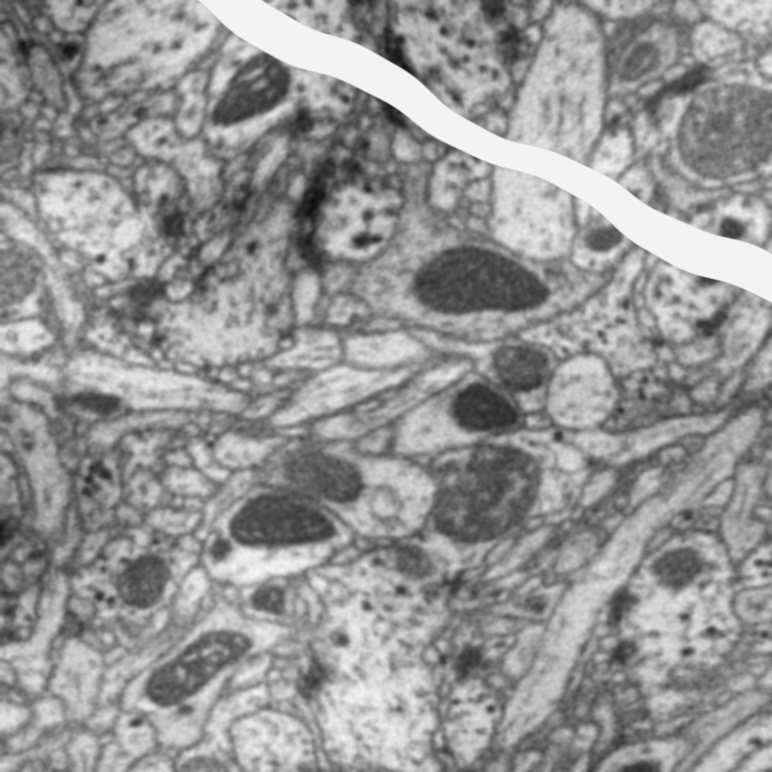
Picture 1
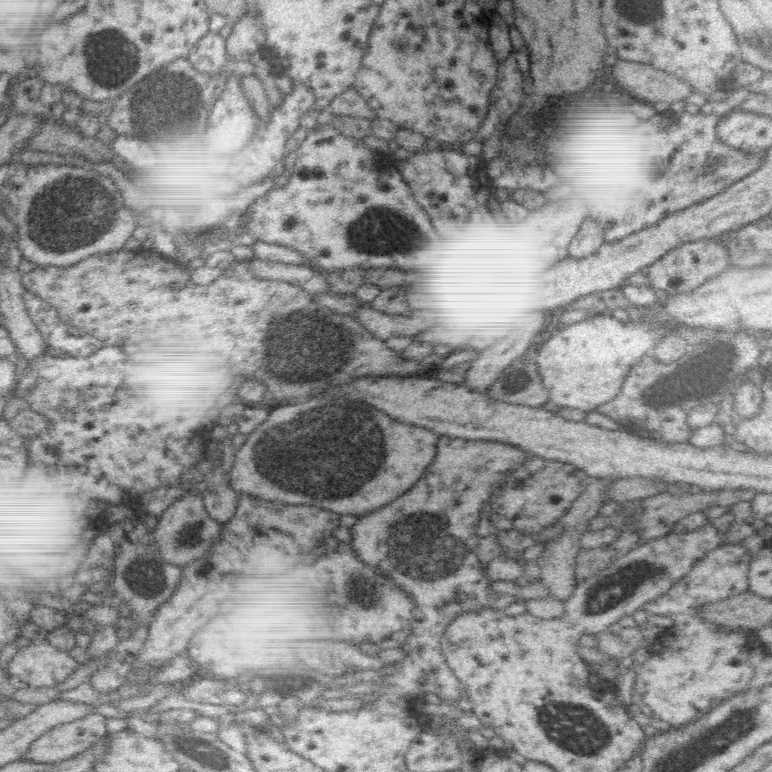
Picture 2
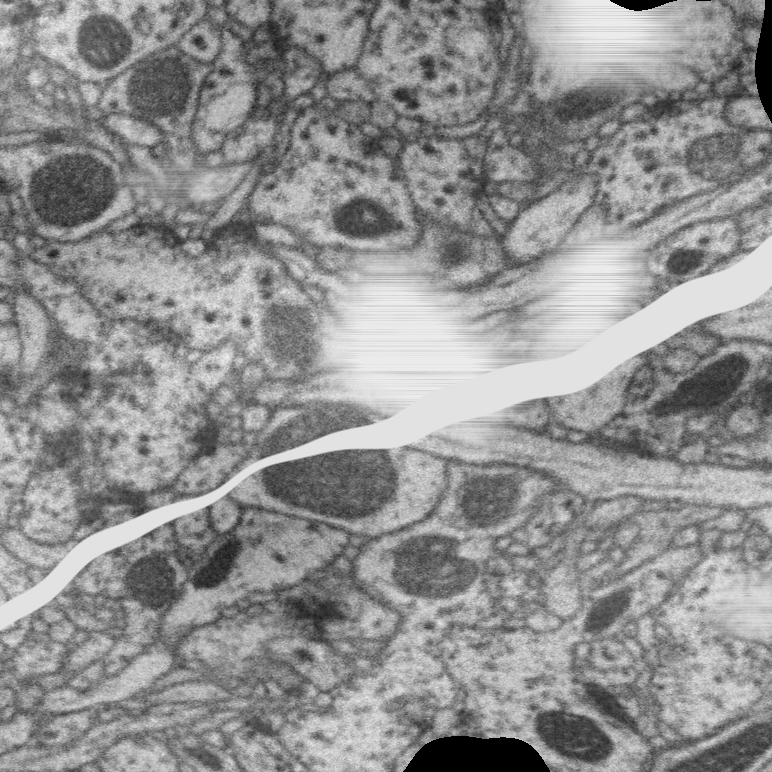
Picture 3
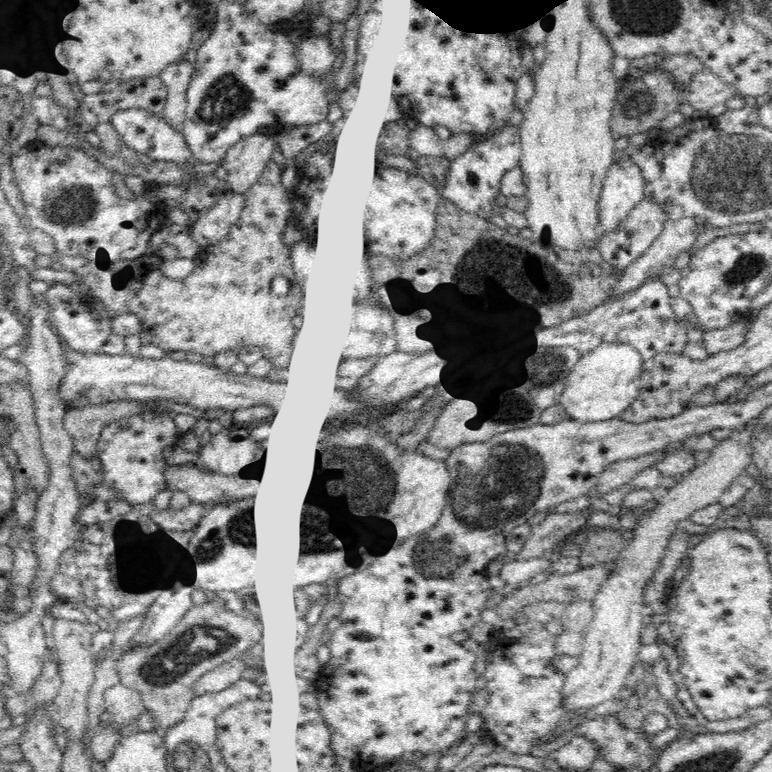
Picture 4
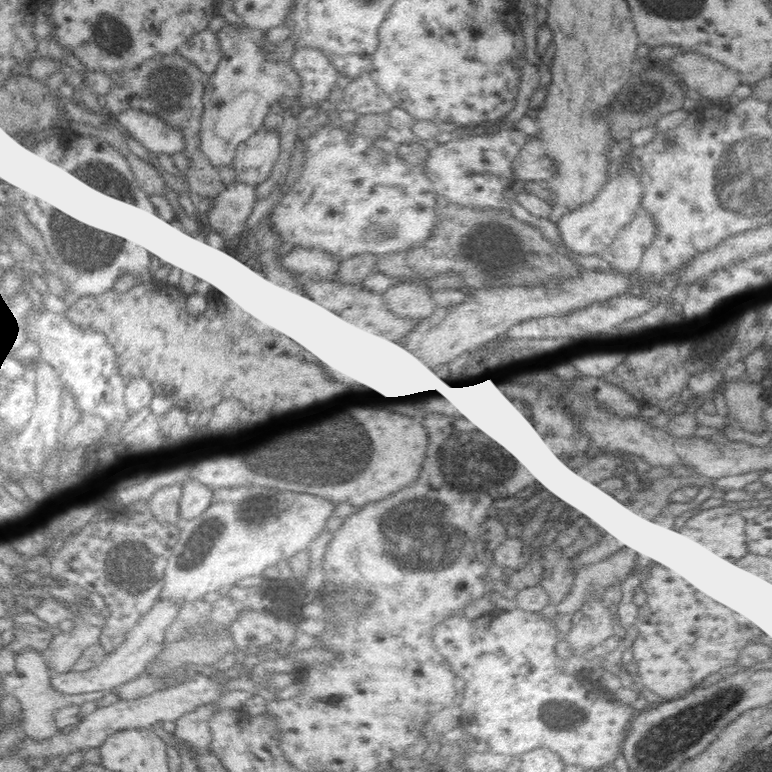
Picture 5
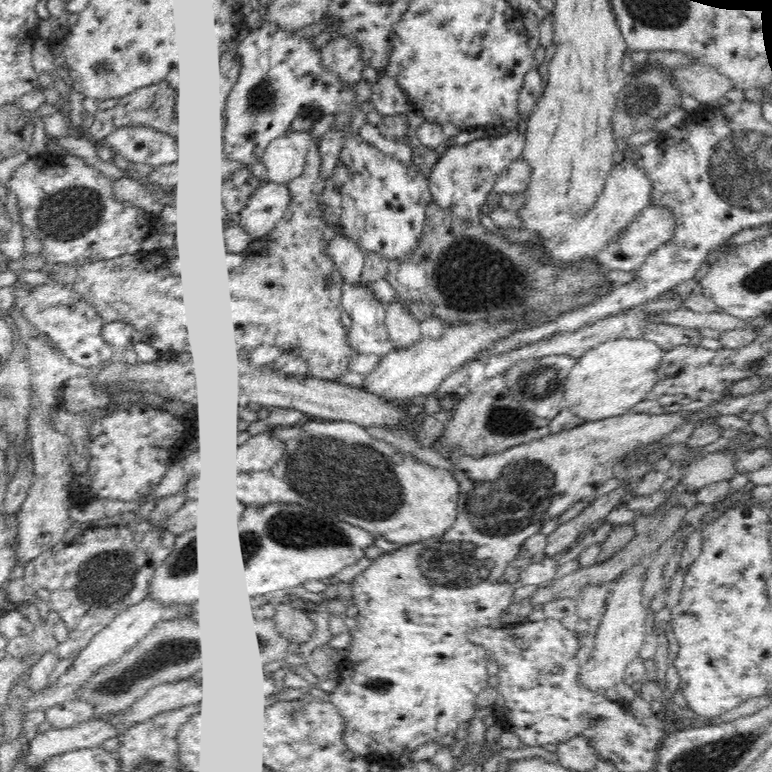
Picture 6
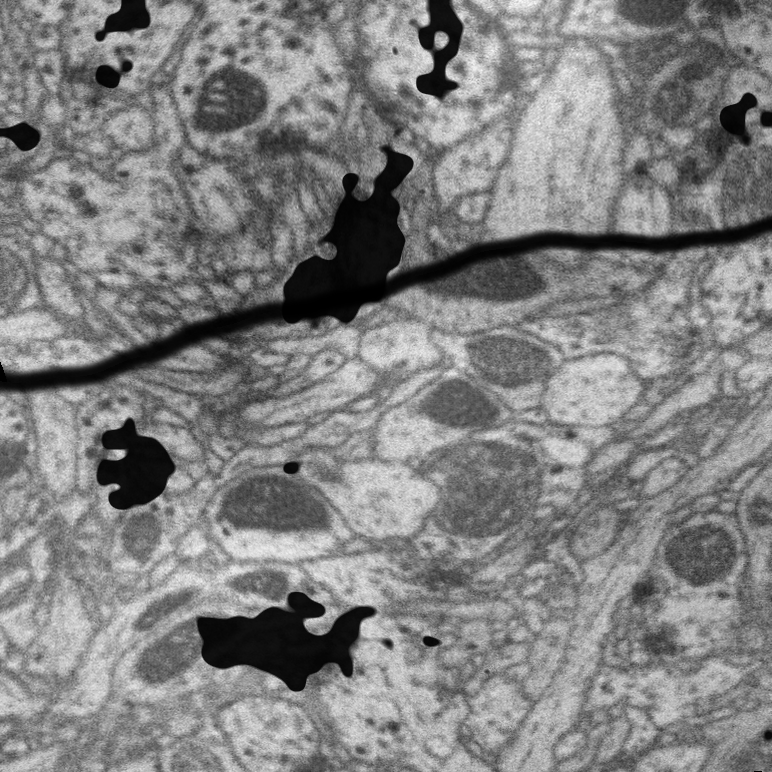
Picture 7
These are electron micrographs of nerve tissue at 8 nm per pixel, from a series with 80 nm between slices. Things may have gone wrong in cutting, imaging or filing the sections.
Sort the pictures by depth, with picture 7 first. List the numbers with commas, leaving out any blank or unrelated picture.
7, 1, 4, 6, 5, 3, 2

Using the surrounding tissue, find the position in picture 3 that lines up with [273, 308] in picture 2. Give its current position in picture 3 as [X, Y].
[256, 287]

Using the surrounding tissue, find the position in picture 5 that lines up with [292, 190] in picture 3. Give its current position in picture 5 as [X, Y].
[300, 211]

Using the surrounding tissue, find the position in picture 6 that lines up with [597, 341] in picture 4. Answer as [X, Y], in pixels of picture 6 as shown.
[601, 345]

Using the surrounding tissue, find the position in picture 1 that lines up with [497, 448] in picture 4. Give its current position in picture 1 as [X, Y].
[487, 452]

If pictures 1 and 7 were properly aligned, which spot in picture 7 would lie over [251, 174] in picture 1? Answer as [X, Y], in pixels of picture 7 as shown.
[259, 193]

